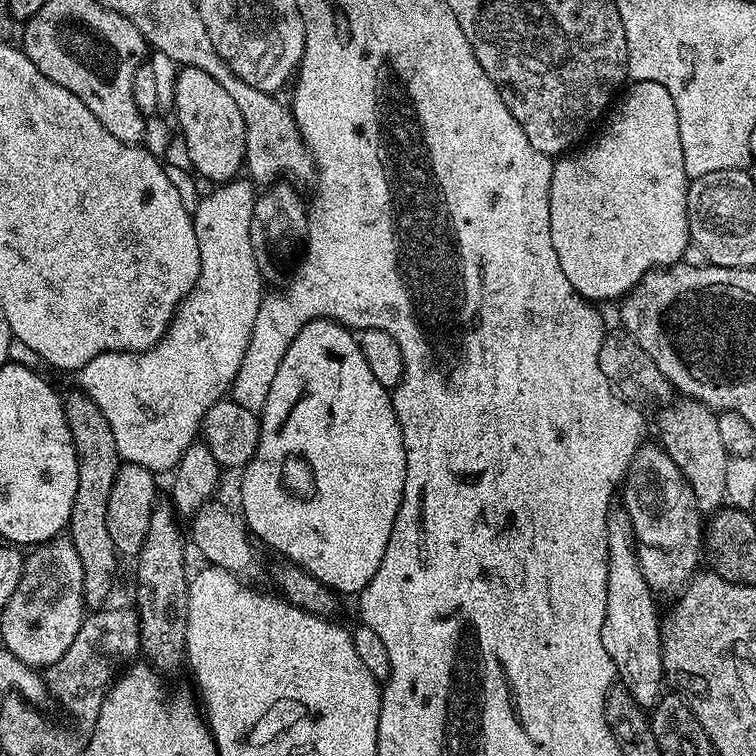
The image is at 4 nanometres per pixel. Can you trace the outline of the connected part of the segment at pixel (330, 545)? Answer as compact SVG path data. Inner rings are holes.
M312 320L298 334L292 348L286 350L286 358L278 366L278 374L274 374L274 382L270 382L266 394L266 406L258 413L260 418L260 445L249 464L244 465L240 480L240 504L244 507L242 519L251 535L257 541L269 544L276 552L281 552L285 561L306 570L318 582L331 588L337 594L352 592L358 594L378 574L378 566L382 566L382 554L386 554L386 542L390 542L390 530L394 530L394 518L400 509L402 494L406 486L406 450L402 438L402 426L396 417L389 389L382 386L374 378L366 358L362 358L360 341L353 329L345 328L336 320Z

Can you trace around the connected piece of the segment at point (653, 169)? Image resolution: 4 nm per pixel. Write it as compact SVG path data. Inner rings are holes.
M637 80L631 86L628 96L619 97L616 113L614 108L607 117L608 125L583 146L561 155L552 165L550 242L554 242L554 254L558 254L562 274L566 274L570 286L574 286L579 296L589 302L619 301L652 269L681 263L683 252L690 243L690 178L684 169L674 98L670 98L670 90L658 82Z

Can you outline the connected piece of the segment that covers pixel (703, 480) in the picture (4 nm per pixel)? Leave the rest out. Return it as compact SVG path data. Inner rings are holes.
M687 398L663 407L658 418L662 447L682 470L695 502L703 515L711 515L723 507L728 489L728 452L719 437L717 413Z

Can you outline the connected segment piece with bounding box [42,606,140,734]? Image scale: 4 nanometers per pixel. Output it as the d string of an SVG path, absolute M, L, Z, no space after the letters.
M105 606L91 614L85 615L78 634L74 634L74 642L70 642L70 650L62 654L62 658L43 669L44 686L49 697L52 696L80 723L84 734L92 731L98 722L98 710L102 710L104 696L112 687L112 681L125 666L131 665L140 652L140 618L131 607L112 608Z

